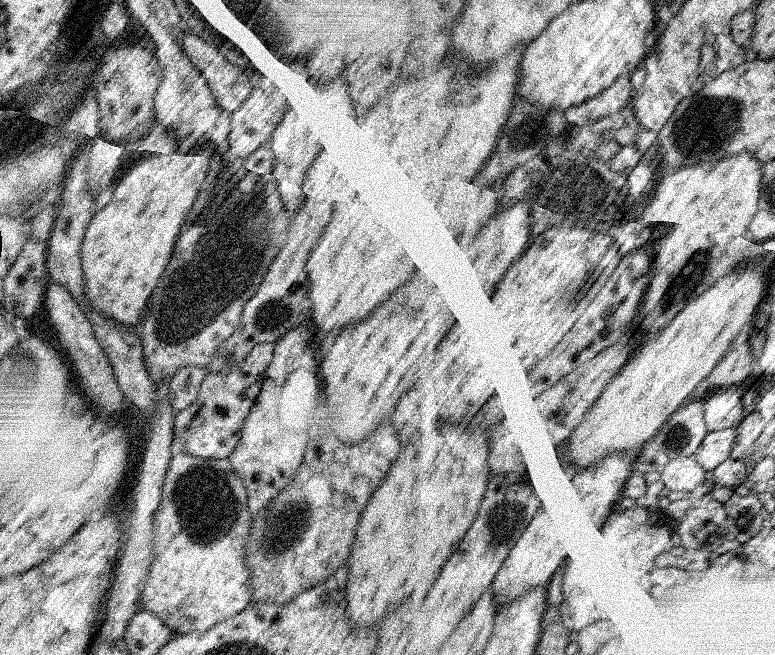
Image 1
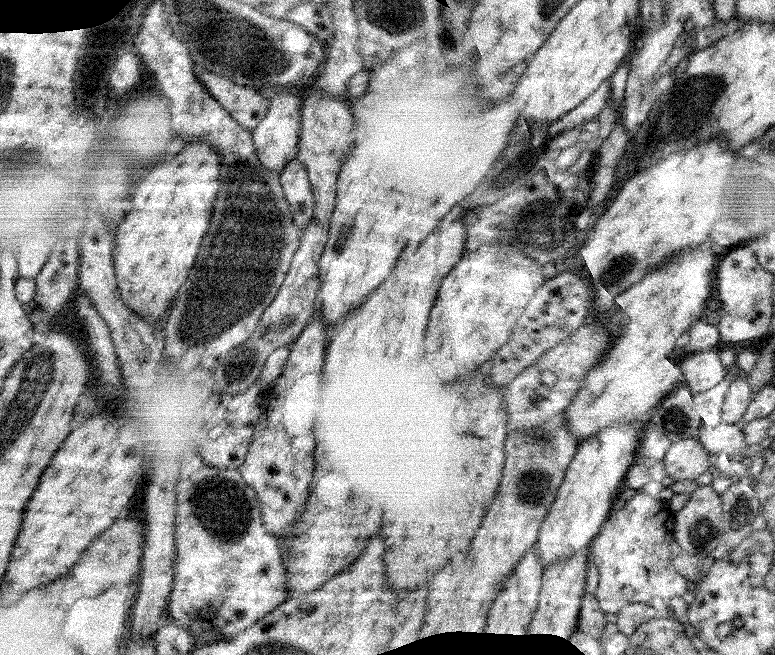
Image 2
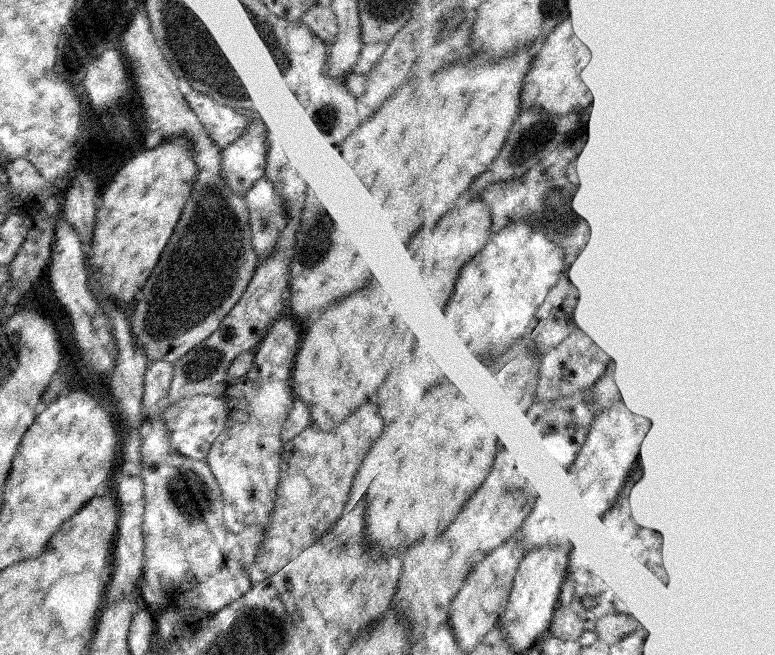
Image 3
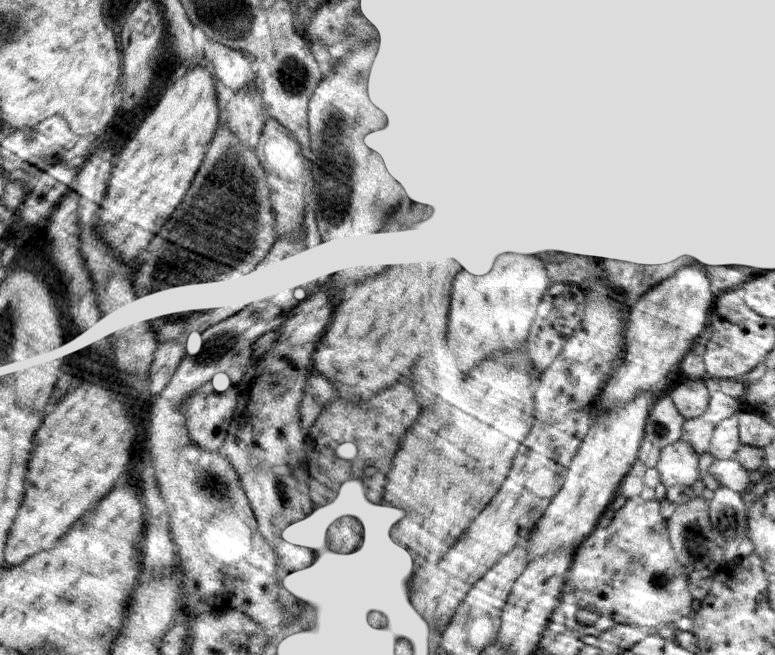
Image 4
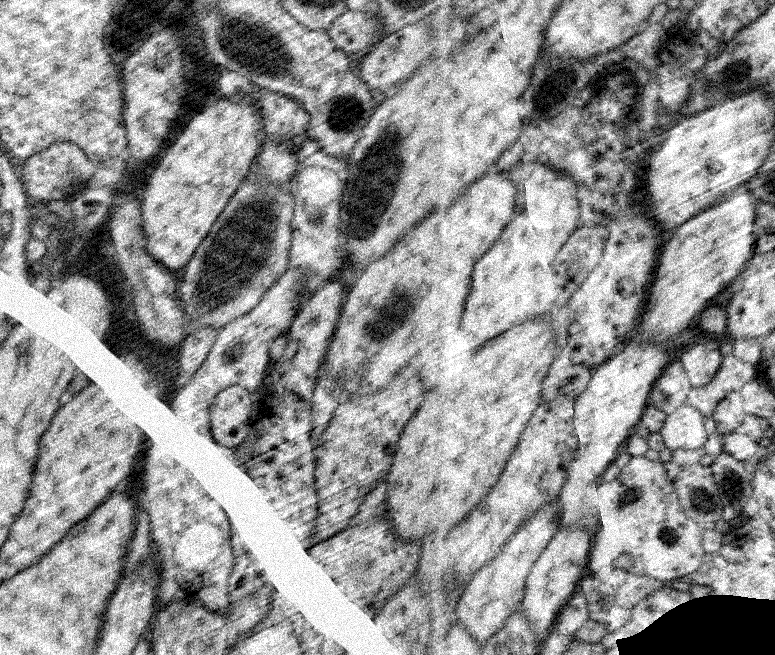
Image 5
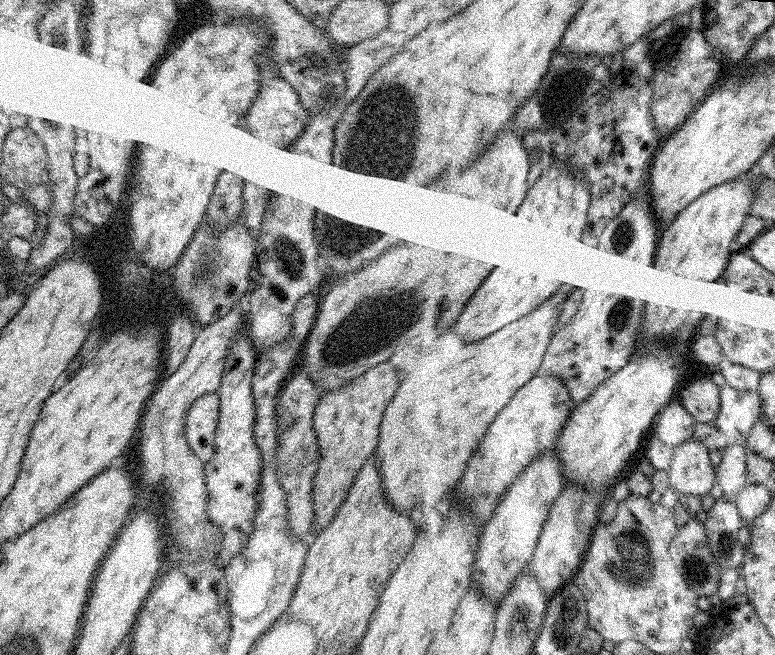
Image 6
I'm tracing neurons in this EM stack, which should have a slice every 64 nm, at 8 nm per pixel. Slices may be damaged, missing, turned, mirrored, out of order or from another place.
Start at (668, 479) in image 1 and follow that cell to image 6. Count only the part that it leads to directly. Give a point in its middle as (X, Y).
(693, 470)

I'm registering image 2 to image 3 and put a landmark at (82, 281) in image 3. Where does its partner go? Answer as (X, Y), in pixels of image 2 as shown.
(113, 287)

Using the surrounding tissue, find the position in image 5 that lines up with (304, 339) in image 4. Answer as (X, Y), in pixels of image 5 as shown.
(316, 345)

